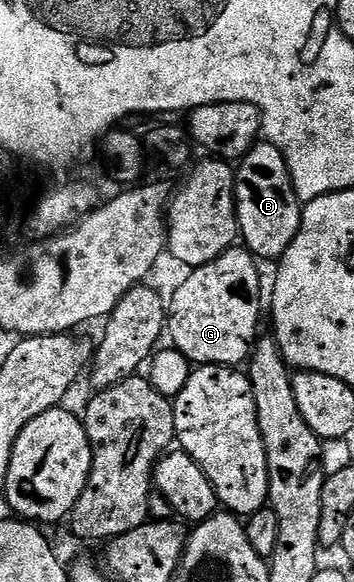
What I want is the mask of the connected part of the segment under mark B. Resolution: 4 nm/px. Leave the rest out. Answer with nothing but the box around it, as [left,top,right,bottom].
[234,141,303,260]

